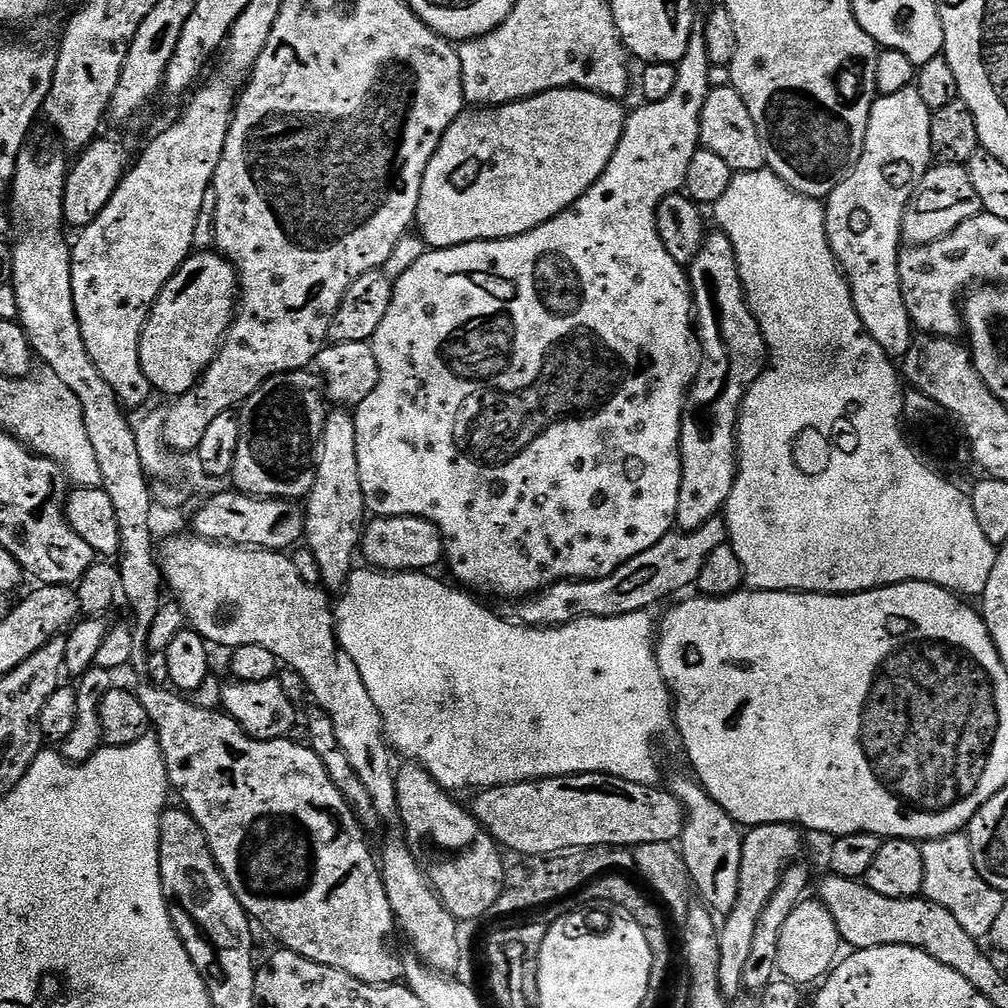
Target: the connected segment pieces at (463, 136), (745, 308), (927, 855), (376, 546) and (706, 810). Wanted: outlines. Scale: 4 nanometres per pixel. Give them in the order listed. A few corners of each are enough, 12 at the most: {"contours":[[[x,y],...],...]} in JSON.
{"contours":[[[625,105],[461,112],[418,198],[429,249],[521,236],[606,170]],[[725,232],[687,269],[713,372],[684,401],[675,527],[721,515],[770,356]],[[965,833],[925,841],[923,895],[977,940],[1006,902]],[[417,516],[364,525],[362,556],[385,572],[428,572],[444,536]],[[699,780],[670,785],[686,809],[678,847],[713,913],[738,899],[742,828]]]}

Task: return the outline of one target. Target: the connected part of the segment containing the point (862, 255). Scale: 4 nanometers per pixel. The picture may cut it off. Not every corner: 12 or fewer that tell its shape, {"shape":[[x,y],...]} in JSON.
{"shape":[[915,86],[877,95],[862,158],[826,197],[858,318],[896,362],[914,339],[902,218],[934,164]]}

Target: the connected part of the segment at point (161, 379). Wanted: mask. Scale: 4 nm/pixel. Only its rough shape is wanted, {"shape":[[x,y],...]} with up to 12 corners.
{"shape":[[193,251],[152,303],[140,361],[186,394],[238,303],[236,267]]}

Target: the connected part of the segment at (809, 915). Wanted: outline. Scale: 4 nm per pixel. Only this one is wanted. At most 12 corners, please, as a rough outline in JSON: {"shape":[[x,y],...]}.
{"shape":[[805,898],[780,931],[776,971],[815,985],[842,941],[834,914]]}

